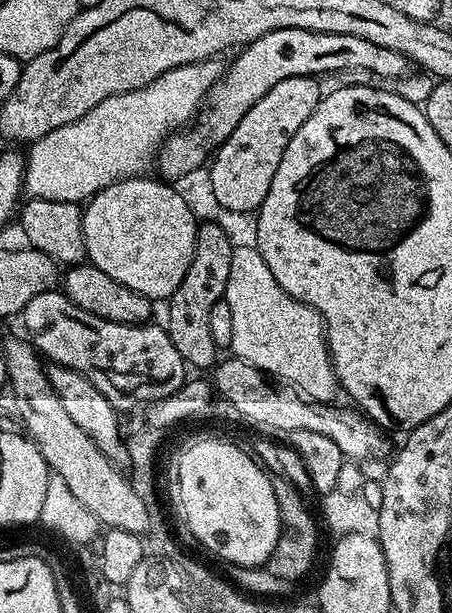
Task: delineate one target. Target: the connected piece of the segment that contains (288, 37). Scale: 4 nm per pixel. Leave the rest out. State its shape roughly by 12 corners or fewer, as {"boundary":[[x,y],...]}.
{"boundary":[[272,30],[246,45],[157,175],[190,176],[284,78],[394,80],[404,54],[356,34]]}

